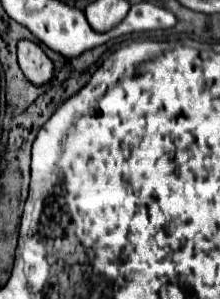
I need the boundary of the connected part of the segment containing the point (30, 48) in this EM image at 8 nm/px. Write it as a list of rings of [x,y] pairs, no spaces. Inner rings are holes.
[[[21,39],[17,43],[17,59],[25,77],[35,85],[45,85],[53,77],[53,63],[37,43]]]

